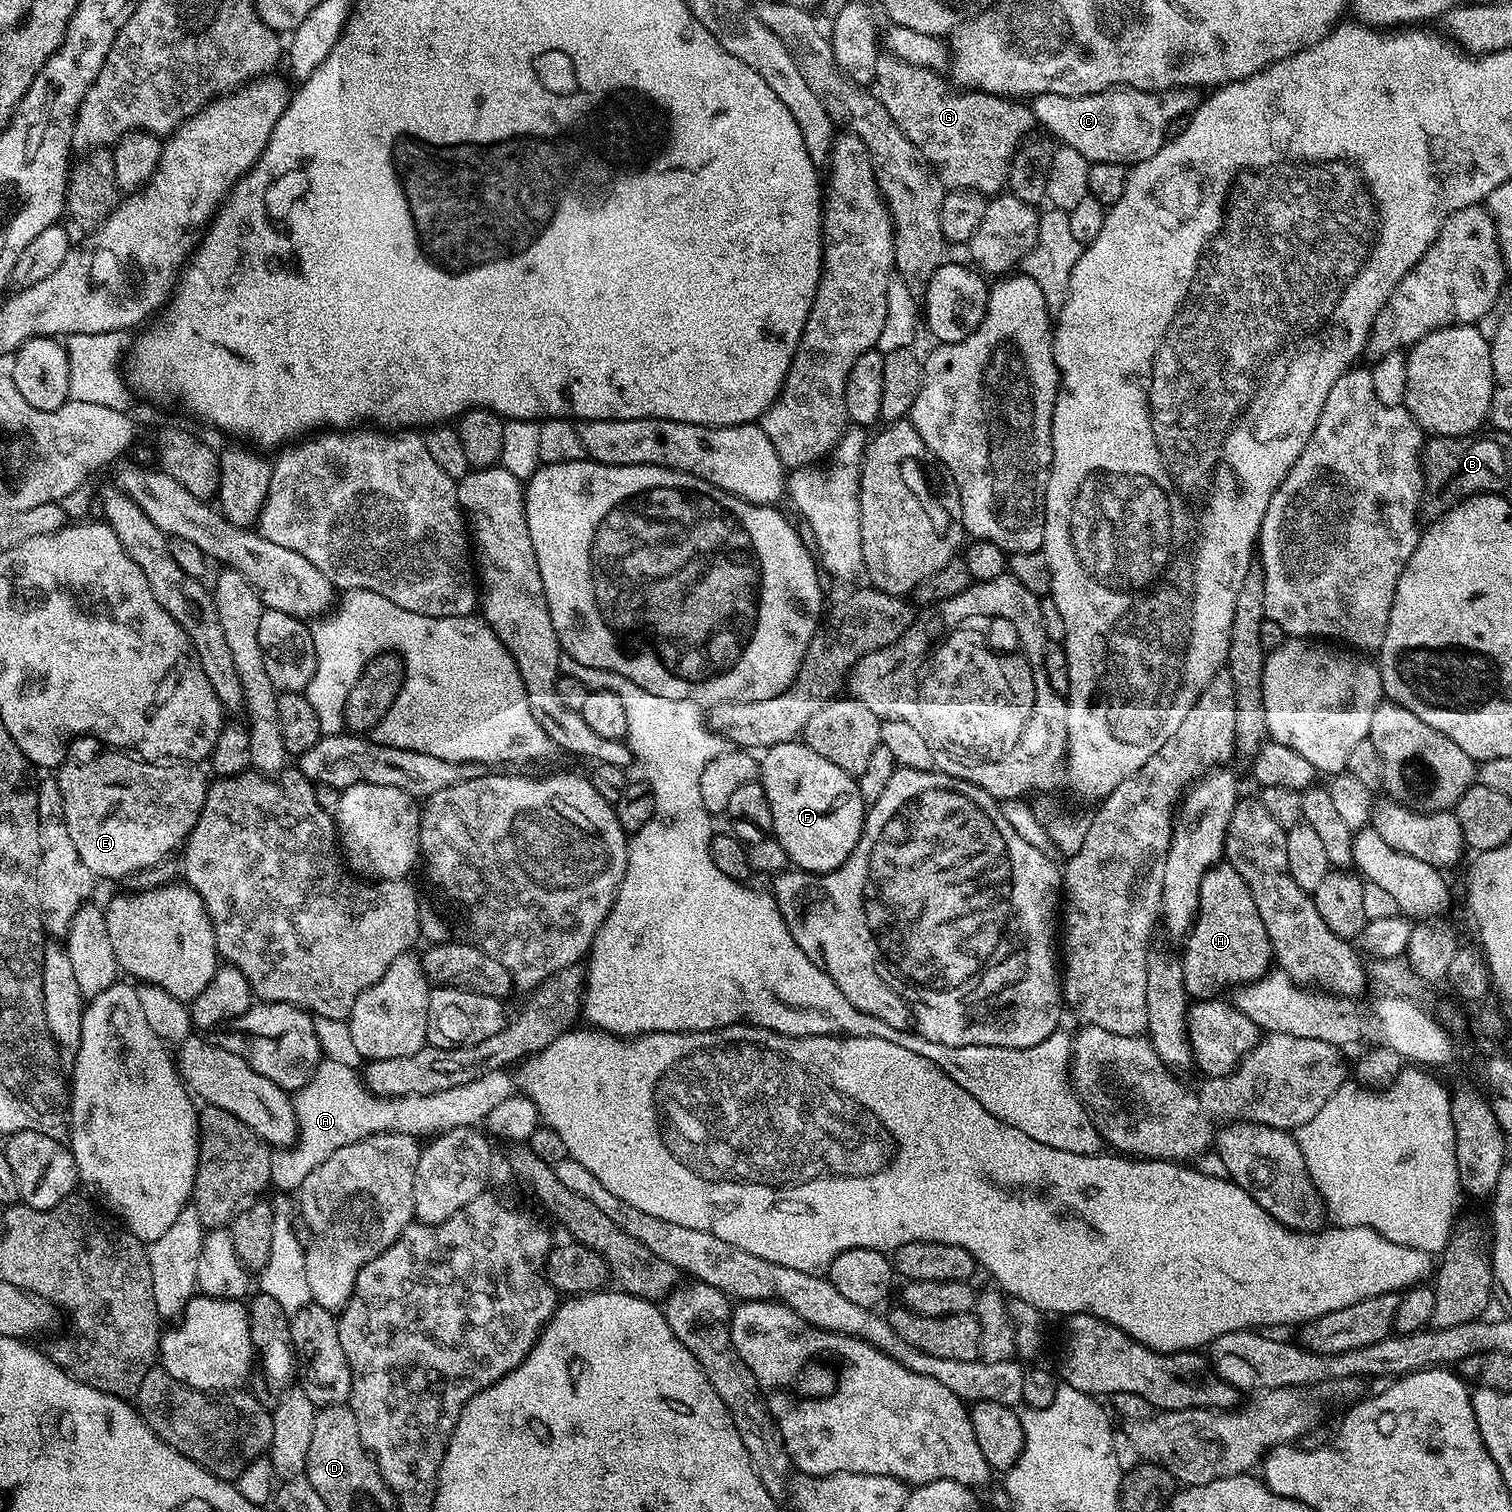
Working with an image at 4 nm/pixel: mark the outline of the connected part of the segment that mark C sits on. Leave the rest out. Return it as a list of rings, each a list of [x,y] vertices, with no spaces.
[[[1117,86],[1089,96],[1038,94],[1031,97],[1030,107],[1039,127],[1044,127],[1041,129],[1063,147],[1078,150],[1082,158],[1093,164],[1114,162],[1131,166],[1150,158],[1150,154],[1158,154],[1166,142],[1169,123],[1179,115],[1195,112],[1201,99],[1201,93],[1195,88],[1147,92]]]

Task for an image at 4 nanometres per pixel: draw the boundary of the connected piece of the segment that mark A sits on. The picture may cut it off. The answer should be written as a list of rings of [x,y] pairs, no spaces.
[[[325,1059],[313,1073],[307,1085],[294,1096],[296,1105],[296,1126],[298,1139],[295,1145],[287,1150],[276,1150],[272,1153],[272,1165],[270,1166],[271,1187],[281,1188],[284,1192],[295,1193],[300,1183],[314,1170],[314,1166],[322,1166],[334,1150],[342,1146],[350,1146],[350,1142],[358,1142],[362,1138],[370,1138],[374,1134],[382,1134],[385,1126],[397,1126],[407,1117],[409,1108],[409,1096],[376,1096],[368,1089],[363,1075],[356,1068],[346,1066],[342,1062],[334,1062]]]

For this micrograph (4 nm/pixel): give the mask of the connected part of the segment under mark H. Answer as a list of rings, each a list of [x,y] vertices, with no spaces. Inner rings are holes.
[[[1215,864],[1202,878],[1200,909],[1183,944],[1184,989],[1196,1000],[1213,999],[1219,993],[1216,991],[1227,984],[1232,990],[1241,984],[1252,984],[1273,967],[1270,934],[1266,934],[1262,918],[1258,918],[1258,906],[1254,906],[1242,874],[1232,864]]]

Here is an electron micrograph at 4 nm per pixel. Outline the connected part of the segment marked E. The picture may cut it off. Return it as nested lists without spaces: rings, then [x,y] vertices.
[[[104,750],[101,756],[92,758],[84,756],[79,760],[78,757],[69,755],[64,763],[58,769],[58,779],[60,789],[62,790],[62,806],[64,807],[64,817],[66,818],[66,830],[70,834],[70,838],[74,841],[74,850],[78,850],[78,856],[82,858],[82,862],[86,862],[86,870],[90,870],[93,876],[104,880],[120,880],[123,876],[128,878],[135,877],[137,872],[143,872],[147,869],[154,868],[165,863],[164,859],[191,836],[194,826],[200,821],[200,811],[208,797],[208,789],[210,787],[209,777],[204,777],[199,772],[199,767],[193,766],[188,762],[153,762],[150,760],[142,760],[135,755],[129,754],[124,750]]]

